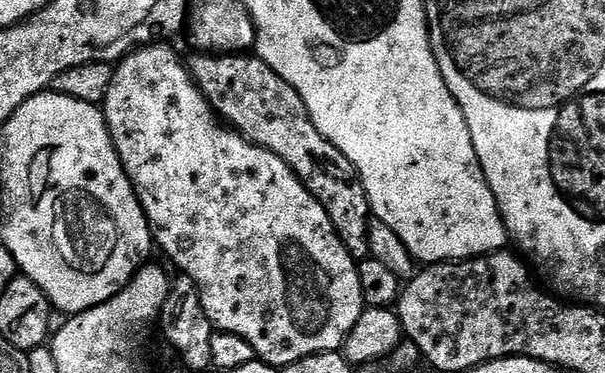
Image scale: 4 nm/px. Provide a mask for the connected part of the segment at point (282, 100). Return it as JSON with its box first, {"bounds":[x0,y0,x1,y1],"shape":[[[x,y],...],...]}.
{"bounds":[189,52,373,260],"shape":[[[195,52],[192,55],[192,58],[189,58],[191,77],[195,79],[199,90],[207,97],[207,101],[211,103],[220,119],[232,130],[239,131],[253,144],[281,156],[281,160],[285,160],[285,164],[289,164],[291,171],[299,177],[301,184],[305,184],[309,193],[319,201],[321,208],[325,208],[335,229],[335,235],[343,241],[352,258],[362,260],[368,257],[371,249],[367,233],[371,227],[373,215],[357,168],[353,168],[353,164],[349,164],[345,155],[332,142],[325,140],[325,136],[321,136],[321,132],[317,132],[317,128],[297,91],[288,82],[281,80],[281,76],[277,76],[277,72],[273,72],[273,68],[269,68],[269,64],[265,64],[250,53]]]}

